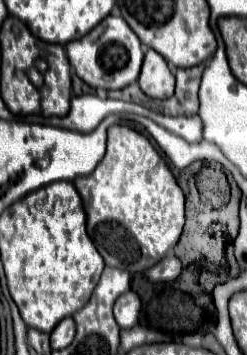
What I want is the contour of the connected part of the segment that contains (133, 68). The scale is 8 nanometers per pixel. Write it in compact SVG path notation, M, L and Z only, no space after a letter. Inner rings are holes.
M107 16L87 36L83 36L77 42L69 42L65 50L77 76L89 86L103 88L103 90L117 90L135 82L139 78L143 56L145 56L141 50L139 36L129 28L129 24L125 24L121 16Z

